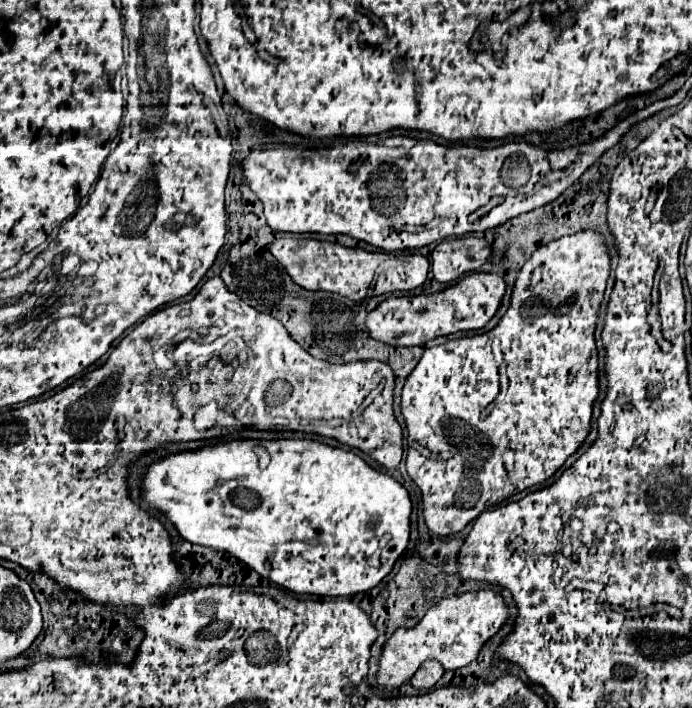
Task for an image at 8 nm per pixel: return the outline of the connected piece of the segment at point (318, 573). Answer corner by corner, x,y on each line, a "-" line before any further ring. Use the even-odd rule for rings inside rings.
234,440
228,444
214,444
206,446
196,452
180,452
174,456
168,456
148,468
148,474
144,478
144,492
142,498
162,510
168,520
178,528
180,536
192,544
208,546
214,550
224,550
242,560
246,566
256,570
260,576
268,578
270,582
284,586
290,592
296,594
316,594
316,596
354,596
358,592
368,592
374,586
382,582
384,576
388,576
400,558
400,554
406,550
410,540
410,516
412,516
412,502
408,496
408,490
398,484
392,476
382,474
378,470
372,470
362,458
358,458
352,452
346,452
342,448
332,448
322,442
314,440
270,440
262,442
264,450
270,454
270,464
260,466
258,456
254,452
252,440

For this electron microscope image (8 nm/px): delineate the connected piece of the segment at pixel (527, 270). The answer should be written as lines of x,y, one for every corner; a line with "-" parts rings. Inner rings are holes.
582,230
582,232
576,232
572,236
562,236
558,240
552,240
548,244
540,246
532,254
532,258
522,266
520,276
516,280
516,296
512,296
512,304
510,304
506,316
500,320
500,324
494,330
484,332
480,336
448,340
446,344
428,348
424,352
422,360
418,362
418,366
412,370
412,374
408,376
408,380
404,384
400,406
408,430
408,446
410,446
408,448
406,470
408,476
422,490
424,520
426,520
426,526
432,532
442,534
442,536
458,534
470,522
474,522
478,514
498,506
508,496
512,496
516,492
522,492
530,486
538,486
538,484
546,482
548,478
552,478
556,474
556,470
584,444
584,440
590,432
592,406
594,406
594,400
598,398
598,392
600,392
600,386
598,386
598,350
596,350
594,330
596,330
596,320
598,320
598,314
600,314
600,304
602,304
602,298
604,298
608,276
610,276
610,250
608,250
606,240
604,240
602,234
598,234
594,230
-
502,366
504,366
504,372
506,372
506,378
508,378
508,388
506,390
500,384
500,376
502,376
500,368
-
508,450
514,454
512,468
506,468
506,464
504,464
504,452
508,452

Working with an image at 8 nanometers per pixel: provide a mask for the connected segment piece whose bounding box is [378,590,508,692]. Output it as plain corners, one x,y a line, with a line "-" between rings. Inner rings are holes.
494,590
454,594
450,598
440,600
426,612
420,624
414,628
400,628
386,640
378,670
380,688
384,692
390,692
396,690
406,680
410,680
416,690
430,690
442,678
444,668
458,670
470,664
480,652
482,644
488,642
502,628
506,620
508,620
508,608
504,604
504,598
-
416,665
420,665
418,670

